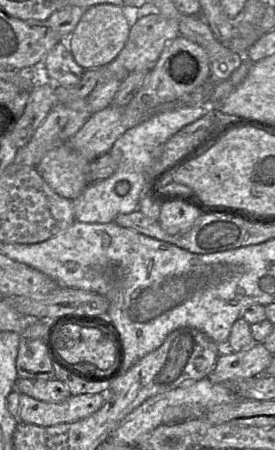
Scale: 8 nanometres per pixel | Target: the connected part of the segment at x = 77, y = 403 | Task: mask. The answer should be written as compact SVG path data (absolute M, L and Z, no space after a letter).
M20 393L18 419L39 426L52 426L85 418L97 411L103 403L103 393L71 395L57 403L40 401Z

